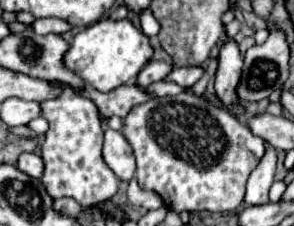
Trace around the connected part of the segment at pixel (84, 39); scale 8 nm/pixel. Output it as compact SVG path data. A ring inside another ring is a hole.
M100 19L76 33L64 57L64 63L68 65L68 69L88 81L94 89L108 93L120 85L134 83L140 69L152 59L152 55L154 49L150 45L150 39L130 19Z

